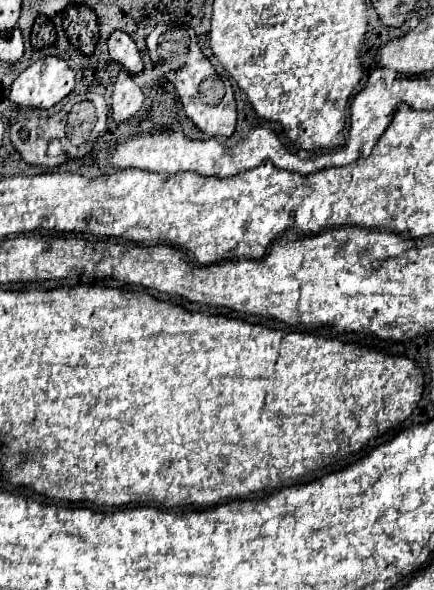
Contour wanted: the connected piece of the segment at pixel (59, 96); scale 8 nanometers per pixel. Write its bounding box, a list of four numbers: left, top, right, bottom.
[9,56,75,108]

